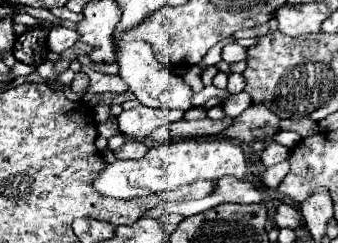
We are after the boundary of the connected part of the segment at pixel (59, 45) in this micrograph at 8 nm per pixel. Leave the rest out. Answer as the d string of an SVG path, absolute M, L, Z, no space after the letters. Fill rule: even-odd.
M56 26L50 30L48 34L48 48L56 54L62 54L66 48L72 48L78 42L78 30L70 30L70 28L62 28Z

